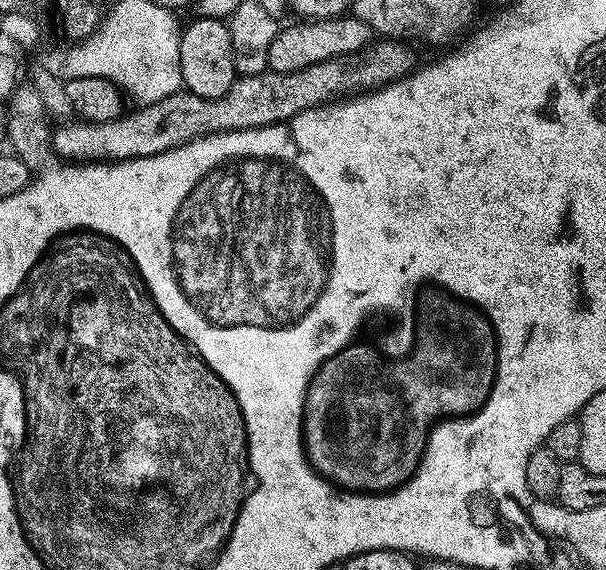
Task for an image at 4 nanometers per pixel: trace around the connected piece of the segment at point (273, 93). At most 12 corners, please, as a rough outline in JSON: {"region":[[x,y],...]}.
{"region":[[381,38],[299,72],[182,90],[111,122],[52,129],[65,162],[163,154],[220,132],[284,124],[415,68]]}

